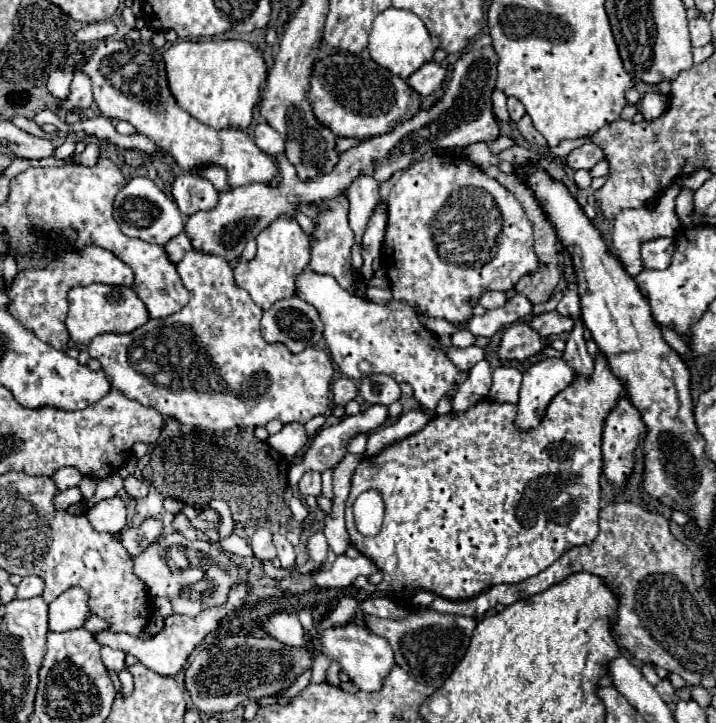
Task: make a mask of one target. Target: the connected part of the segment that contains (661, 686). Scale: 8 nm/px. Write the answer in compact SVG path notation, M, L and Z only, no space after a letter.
M662 679L662 681L656 685L656 691L658 691L658 695L660 695L666 703L672 703L672 701L674 701L674 687L672 687L672 683L670 683L668 679Z

